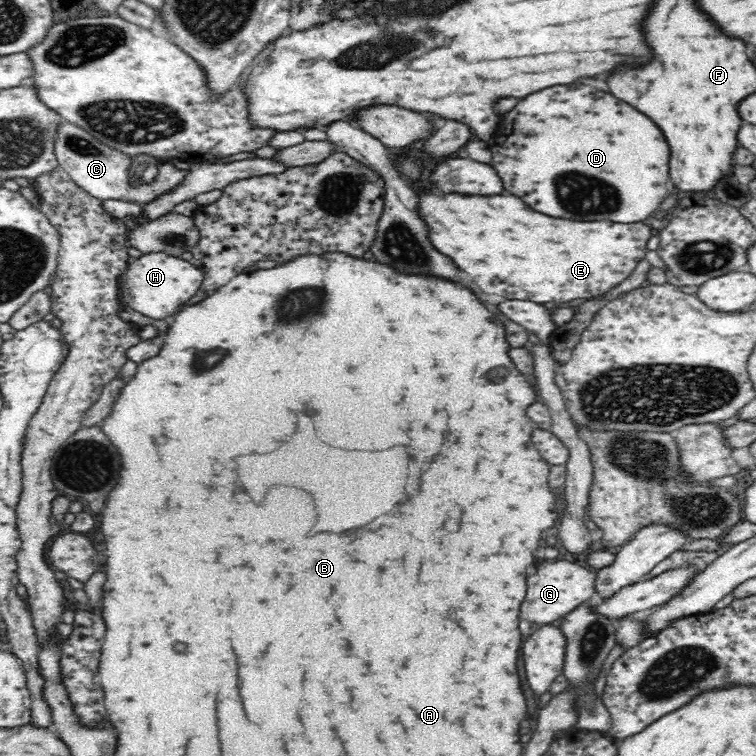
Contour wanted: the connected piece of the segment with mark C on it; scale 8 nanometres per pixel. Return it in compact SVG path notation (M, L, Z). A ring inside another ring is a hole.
M64 120L55 122L55 124L57 125L55 156L59 168L64 170L80 189L94 198L102 201L112 198L112 200L123 200L142 205L180 186L184 176L187 175L187 170L176 169L170 160L164 160L156 164L158 173L152 182L140 180L138 185L131 184L128 179L130 178L130 166L134 160L130 159L128 155L106 146L104 142L100 142L89 132L71 122Z

